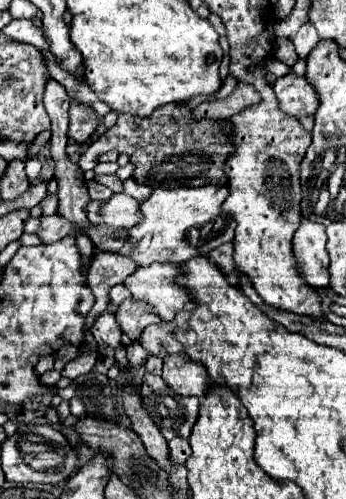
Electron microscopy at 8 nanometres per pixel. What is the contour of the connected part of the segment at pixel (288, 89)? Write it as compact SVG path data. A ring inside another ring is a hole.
M294 72L274 82L274 94L278 98L280 110L286 116L294 116L294 118L312 116L314 110L318 108L318 96L314 88L308 84L304 76L296 76Z

